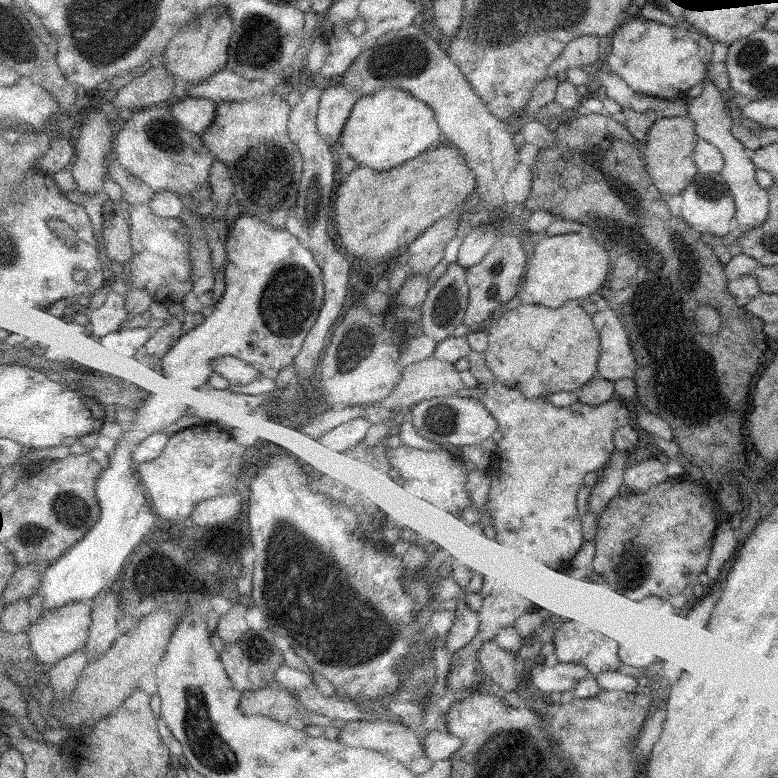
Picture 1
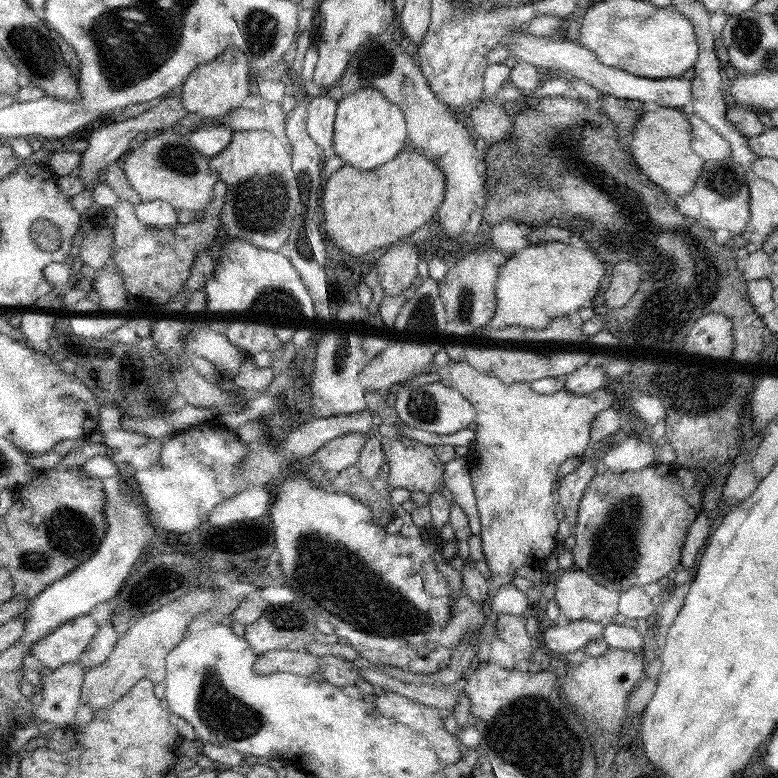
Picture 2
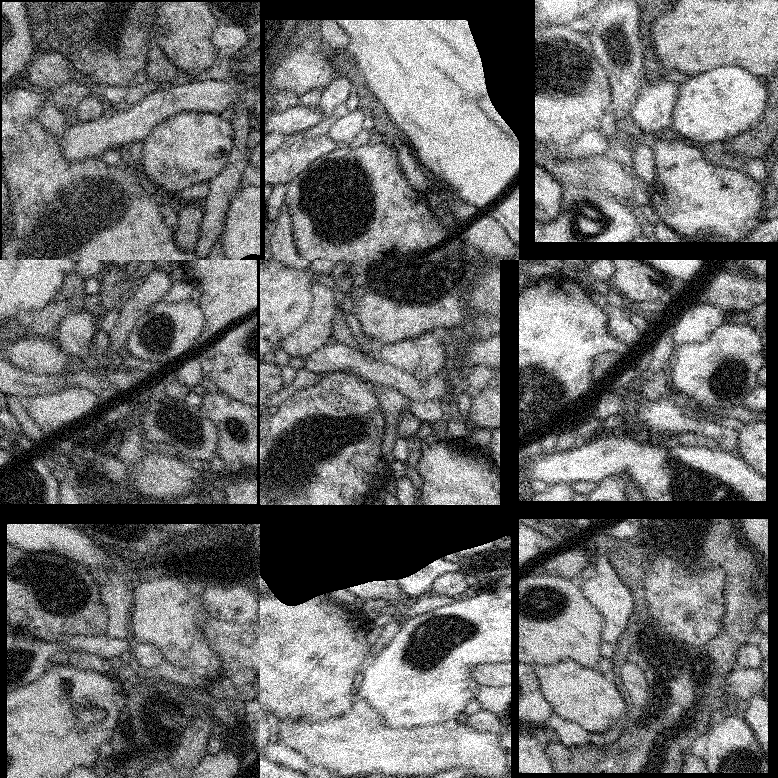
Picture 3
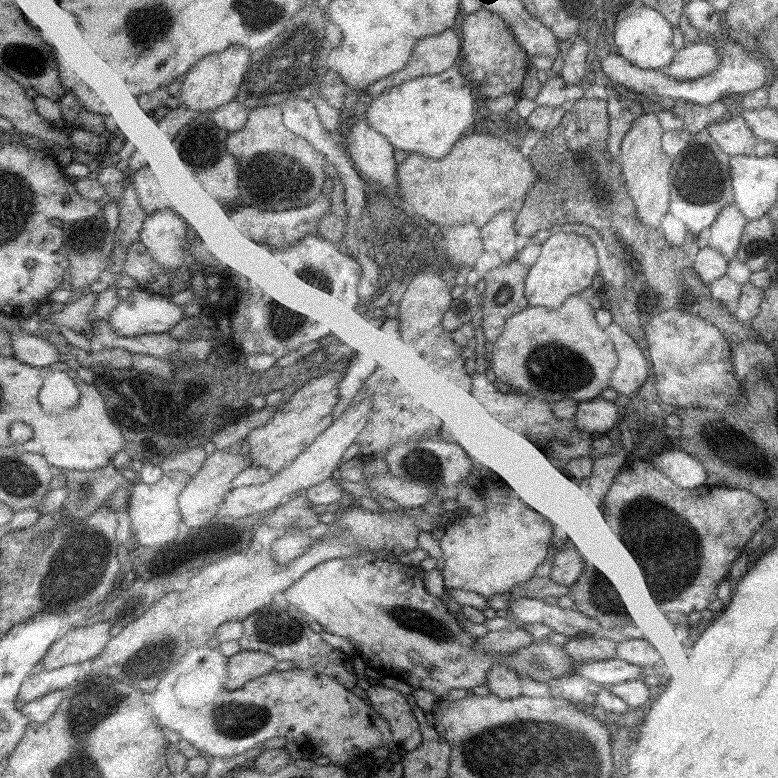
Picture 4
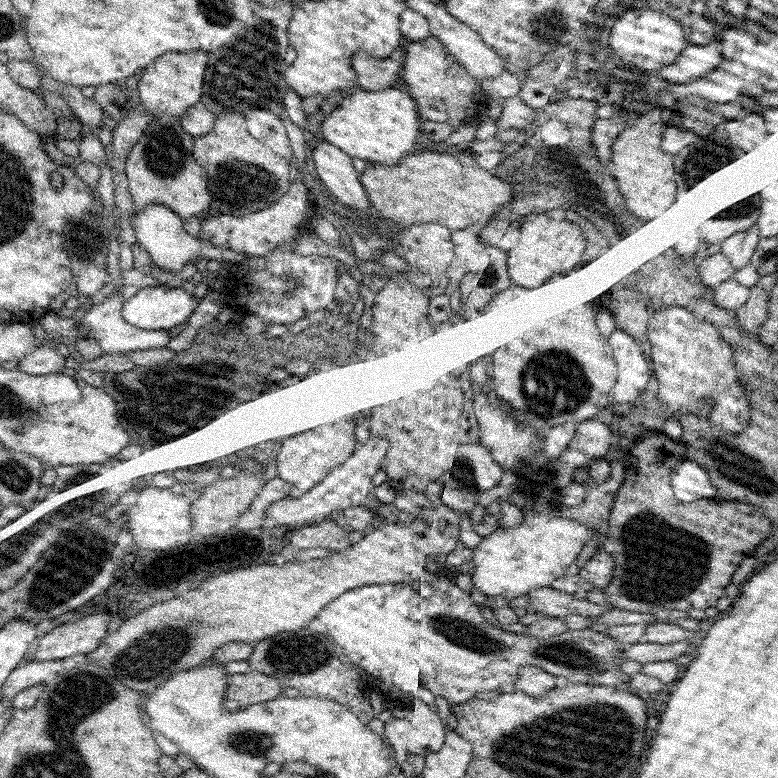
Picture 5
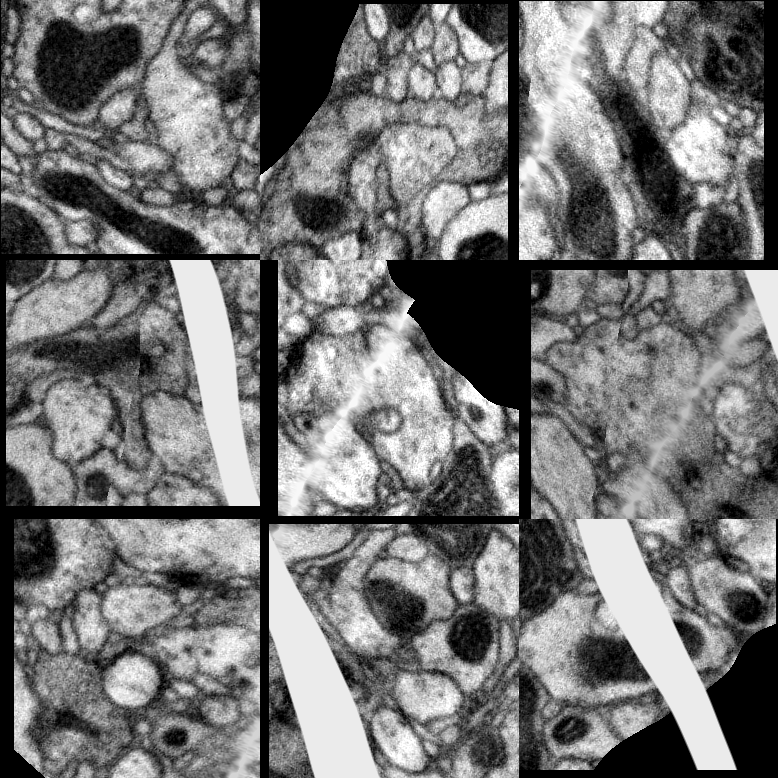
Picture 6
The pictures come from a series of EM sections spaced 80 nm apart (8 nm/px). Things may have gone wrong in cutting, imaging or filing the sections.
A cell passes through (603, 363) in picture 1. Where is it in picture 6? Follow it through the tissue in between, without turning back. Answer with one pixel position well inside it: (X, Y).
(441, 204)

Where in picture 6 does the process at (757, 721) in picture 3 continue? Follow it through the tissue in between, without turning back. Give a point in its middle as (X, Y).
(445, 44)

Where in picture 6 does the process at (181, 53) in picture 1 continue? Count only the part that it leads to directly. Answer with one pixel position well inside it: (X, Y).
(502, 585)

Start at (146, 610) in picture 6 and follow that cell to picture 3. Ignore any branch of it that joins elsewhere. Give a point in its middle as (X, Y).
(314, 334)

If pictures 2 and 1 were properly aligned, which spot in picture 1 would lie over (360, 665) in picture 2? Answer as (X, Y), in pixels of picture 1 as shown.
(328, 701)

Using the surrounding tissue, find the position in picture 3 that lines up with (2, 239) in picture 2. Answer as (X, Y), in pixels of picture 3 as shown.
(553, 378)

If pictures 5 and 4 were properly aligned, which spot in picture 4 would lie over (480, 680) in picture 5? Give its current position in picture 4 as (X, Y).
(456, 681)

